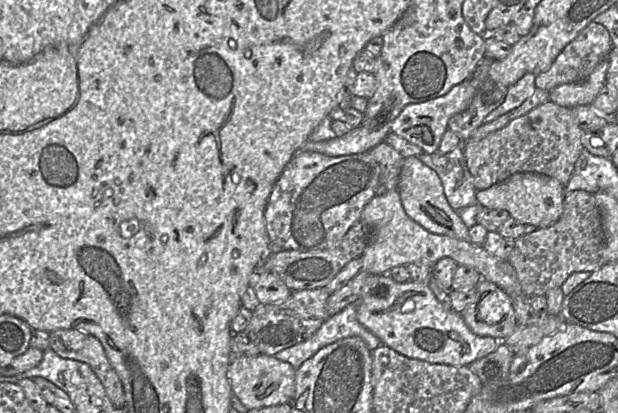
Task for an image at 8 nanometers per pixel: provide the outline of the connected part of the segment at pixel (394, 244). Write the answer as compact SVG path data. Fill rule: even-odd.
M397 190L375 195L363 208L359 221L369 228L369 240L360 259L361 271L370 275L388 274L392 268L410 263L433 265L441 258L449 257L458 266L475 269L482 279L493 282L510 296L524 294L516 271L507 260L489 254L482 246L469 240L427 231L405 213Z

